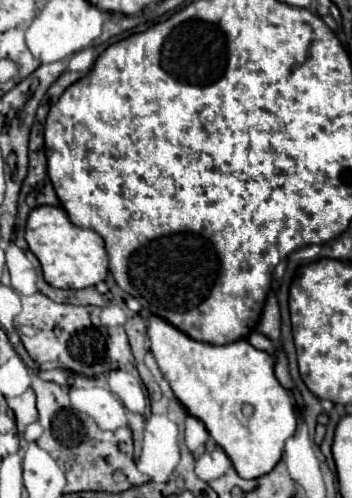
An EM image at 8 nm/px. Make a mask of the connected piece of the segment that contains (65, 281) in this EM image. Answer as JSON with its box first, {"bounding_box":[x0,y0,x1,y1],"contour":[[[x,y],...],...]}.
{"bounding_box":[26,205,108,289],"contour":[[[42,205],[32,209],[26,223],[26,241],[30,251],[38,257],[46,283],[58,289],[84,289],[106,279],[108,275],[108,255],[104,241],[98,233],[90,229],[76,227],[70,223],[62,207]]]}

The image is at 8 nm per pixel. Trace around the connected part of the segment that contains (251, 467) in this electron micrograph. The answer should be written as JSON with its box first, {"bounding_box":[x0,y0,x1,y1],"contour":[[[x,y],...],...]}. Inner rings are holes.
{"bounding_box":[148,315,296,479],"contour":[[[152,315],[148,319],[148,339],[150,339],[150,351],[154,353],[158,367],[164,375],[164,379],[170,383],[172,393],[176,399],[182,403],[182,407],[196,419],[204,423],[212,439],[226,451],[230,457],[234,469],[238,471],[240,477],[244,479],[258,479],[274,465],[280,461],[284,453],[284,443],[290,439],[296,431],[296,413],[294,413],[294,403],[288,395],[288,391],[278,383],[274,377],[274,359],[252,347],[246,339],[234,341],[230,345],[210,345],[210,343],[200,343],[190,337],[186,337],[182,331],[174,329],[168,321]],[[250,403],[254,407],[252,417],[242,415],[242,405]]]}

